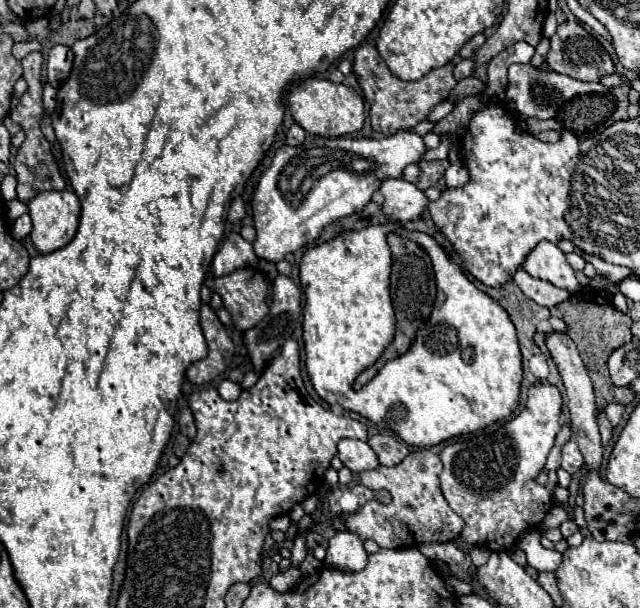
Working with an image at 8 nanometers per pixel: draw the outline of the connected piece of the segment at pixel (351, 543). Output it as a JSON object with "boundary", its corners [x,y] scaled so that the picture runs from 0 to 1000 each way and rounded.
{"boundary":[[[545,872],[527,875],[511,898],[511,914],[508,914],[508,931],[527,934],[527,938],[542,938],[542,941],[561,941],[573,931],[573,905],[567,901],[567,888],[555,882]]]}

